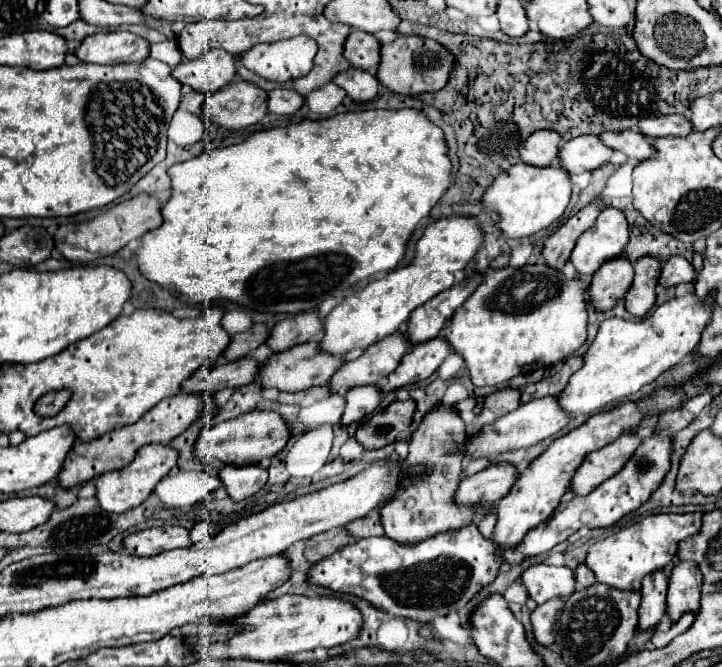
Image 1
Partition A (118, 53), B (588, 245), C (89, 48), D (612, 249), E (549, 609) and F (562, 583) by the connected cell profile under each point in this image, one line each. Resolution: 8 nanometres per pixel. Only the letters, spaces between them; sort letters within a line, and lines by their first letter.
A C
B D
E
F

